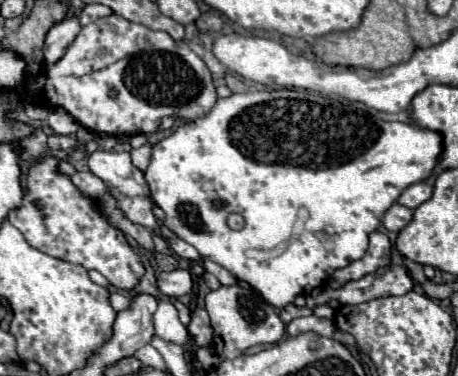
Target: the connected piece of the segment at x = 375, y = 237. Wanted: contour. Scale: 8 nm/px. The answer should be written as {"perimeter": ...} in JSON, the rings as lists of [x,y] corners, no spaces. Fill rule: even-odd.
{"perimeter":[[[371,232],[369,234],[369,248],[367,254],[361,260],[351,262],[349,266],[335,270],[329,282],[349,282],[357,280],[365,274],[371,274],[373,270],[379,270],[381,266],[387,266],[391,262],[391,242],[383,232]],[[341,276],[341,280],[339,280]]]}

